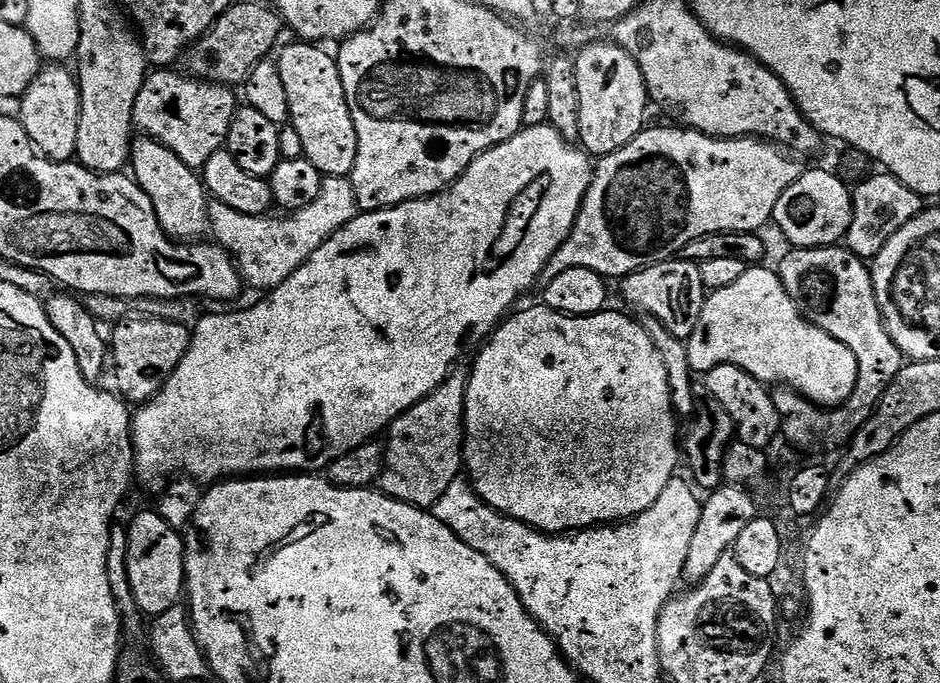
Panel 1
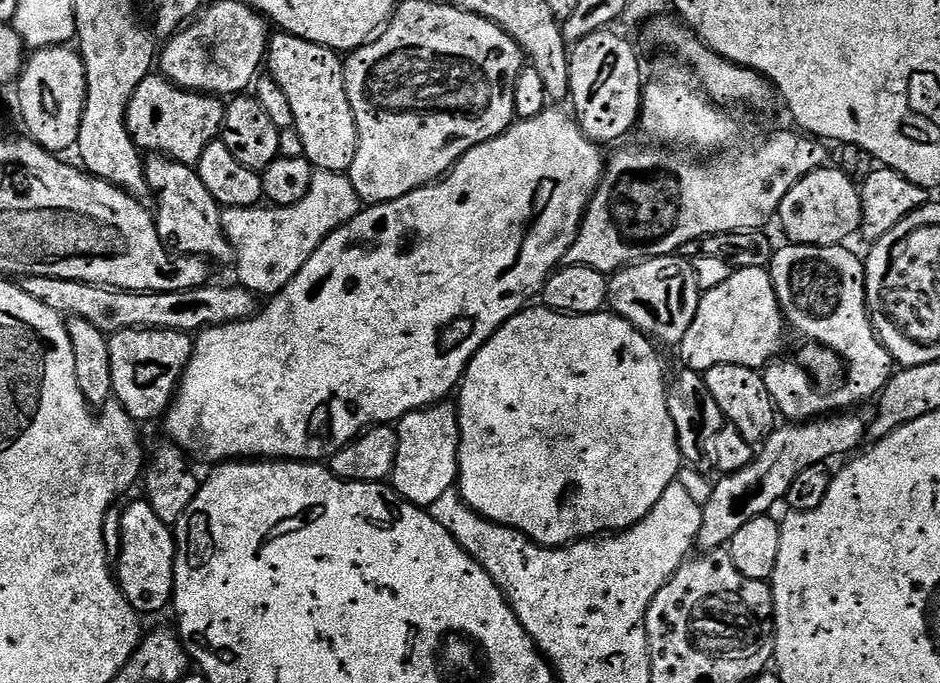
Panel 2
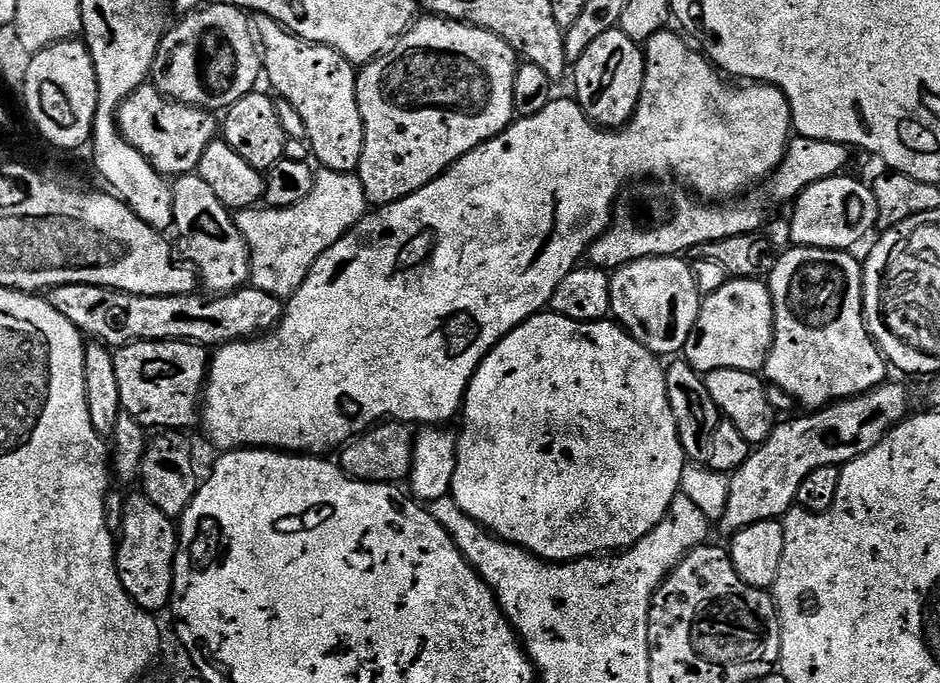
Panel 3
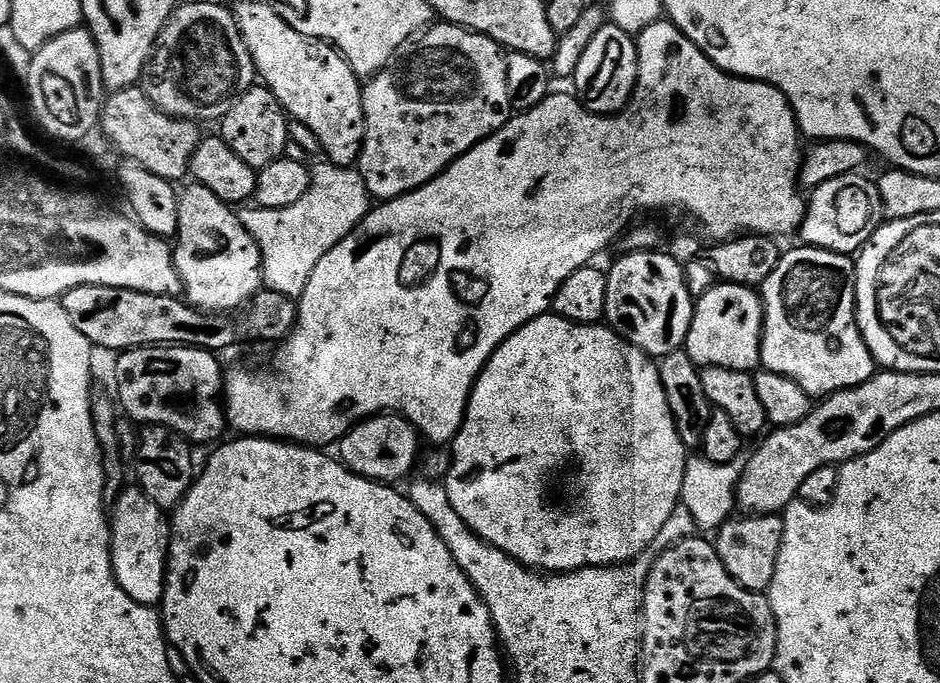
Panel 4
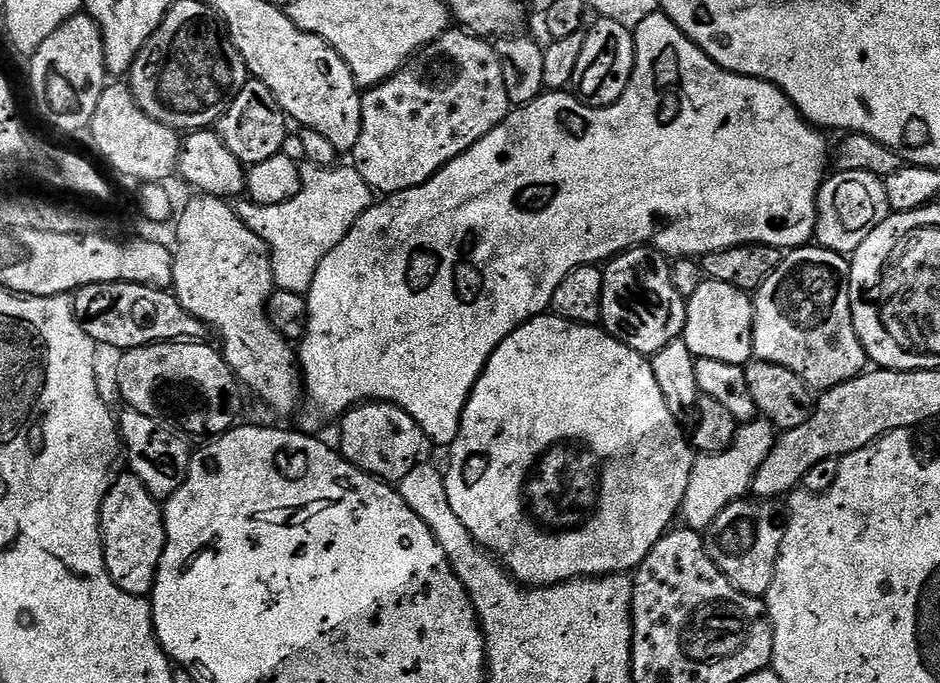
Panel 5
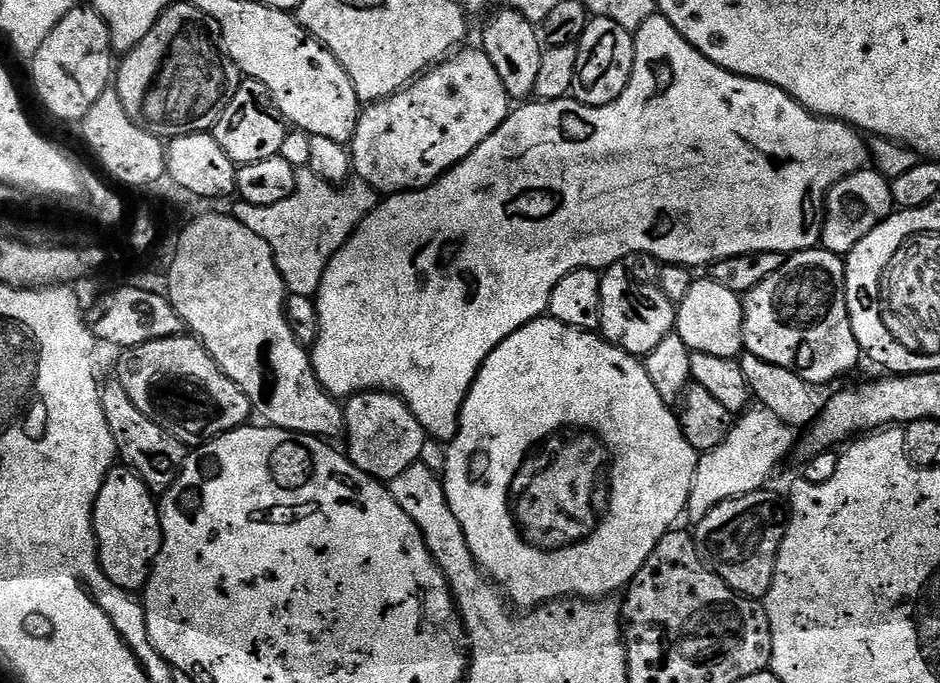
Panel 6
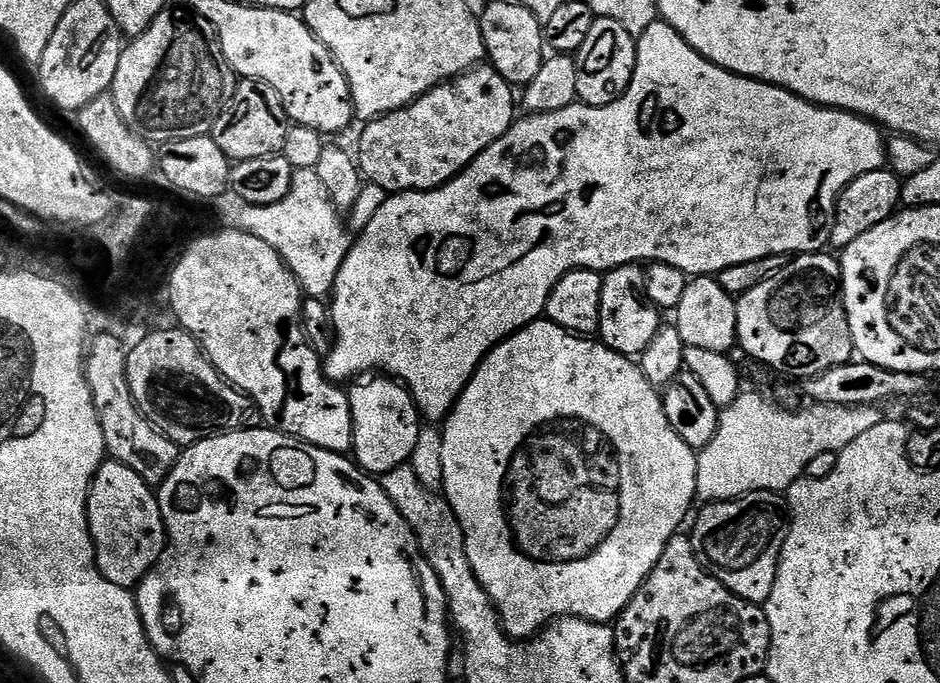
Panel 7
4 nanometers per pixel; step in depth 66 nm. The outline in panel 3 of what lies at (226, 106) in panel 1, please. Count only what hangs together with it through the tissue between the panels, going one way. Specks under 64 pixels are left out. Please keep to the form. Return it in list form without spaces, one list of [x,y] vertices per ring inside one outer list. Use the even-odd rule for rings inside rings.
[[[146,82],[125,97],[116,111],[116,125],[120,133],[165,178],[175,178],[195,173],[200,167],[202,154],[210,142],[217,139],[218,120],[207,108],[195,108],[169,100],[154,85]]]

